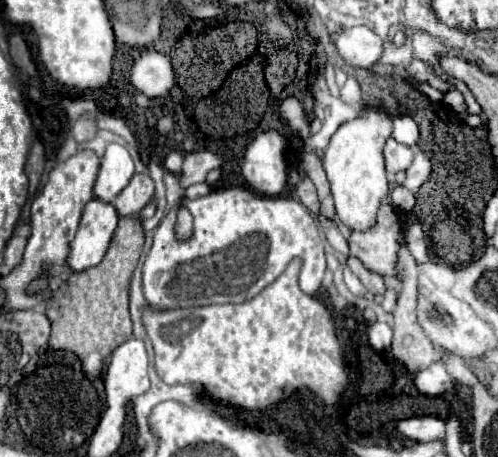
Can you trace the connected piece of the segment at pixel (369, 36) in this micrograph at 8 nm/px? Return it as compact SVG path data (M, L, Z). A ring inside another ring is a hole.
M367 26L345 28L335 40L339 56L355 68L369 68L383 54L383 40Z

